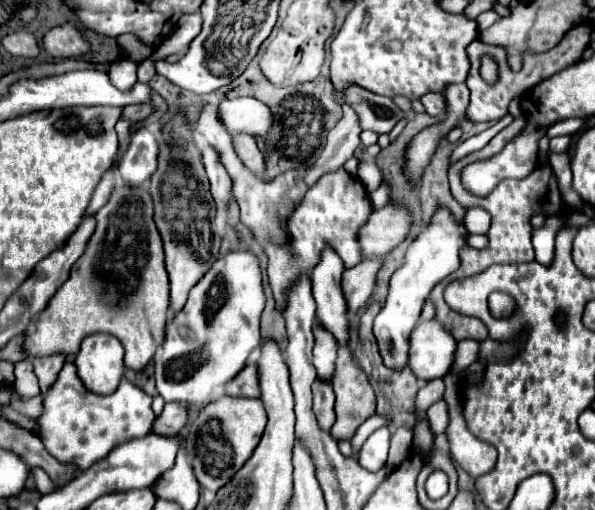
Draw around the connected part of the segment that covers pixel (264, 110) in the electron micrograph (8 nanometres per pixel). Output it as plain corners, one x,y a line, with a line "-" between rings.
236,97
222,101
218,105
218,119
232,137
250,135
264,141
268,139
268,131
274,123
270,107
254,97

